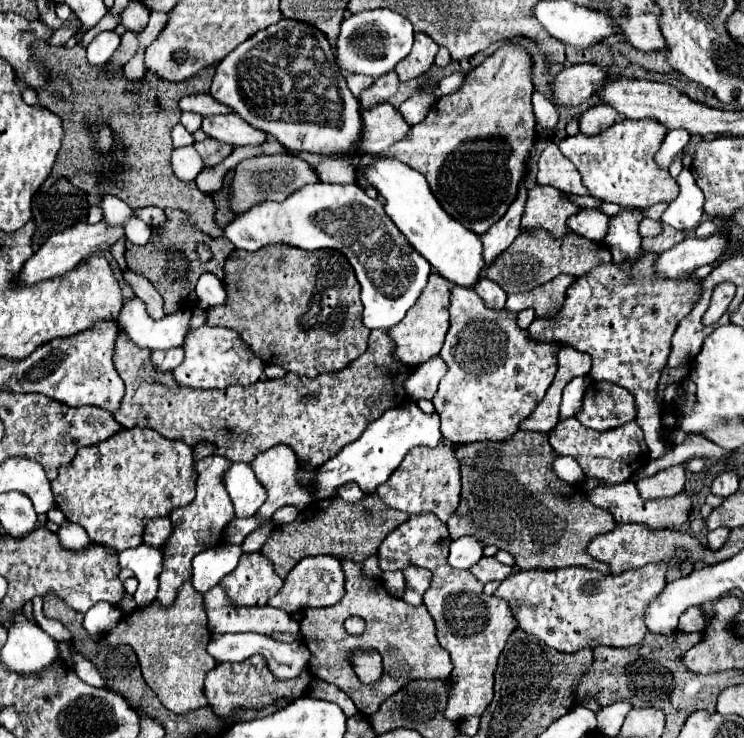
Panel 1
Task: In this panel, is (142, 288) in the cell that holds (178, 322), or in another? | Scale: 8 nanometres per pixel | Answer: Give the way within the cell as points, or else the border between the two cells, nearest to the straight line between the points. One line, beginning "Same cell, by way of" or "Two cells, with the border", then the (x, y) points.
Two cells, with the border (156, 320), (162, 320), (162, 318), (164, 318), (164, 316), (167, 315)

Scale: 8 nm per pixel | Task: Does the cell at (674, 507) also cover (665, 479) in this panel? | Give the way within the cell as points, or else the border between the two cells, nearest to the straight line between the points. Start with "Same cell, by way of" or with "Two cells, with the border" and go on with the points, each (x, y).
Two cells, with the border (636, 483), (636, 488), (638, 489), (638, 492), (640, 493), (642, 500), (657, 500), (660, 498), (674, 497), (685, 491)

